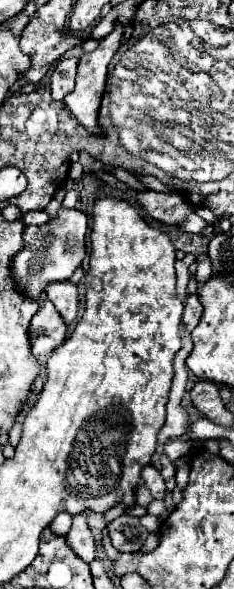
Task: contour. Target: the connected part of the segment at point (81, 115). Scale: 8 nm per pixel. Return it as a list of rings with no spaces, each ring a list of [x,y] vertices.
[[[118,23],[116,29],[114,29],[108,37],[104,37],[104,39],[100,41],[100,45],[98,45],[96,51],[82,55],[82,59],[78,61],[76,87],[74,87],[74,91],[64,99],[64,103],[66,103],[68,109],[74,113],[74,117],[76,117],[92,135],[104,135],[104,131],[102,131],[100,125],[98,125],[98,111],[100,111],[100,101],[102,101],[102,93],[104,93],[104,87],[106,87],[108,63],[110,63],[110,59],[114,57],[114,53],[116,53],[118,47],[120,47],[122,33],[124,33],[124,27]]]

